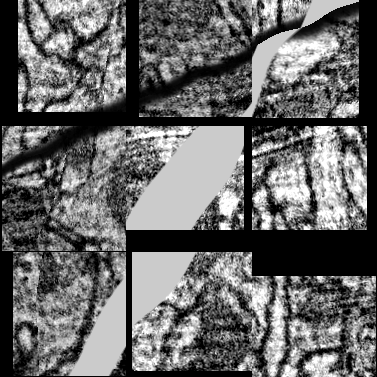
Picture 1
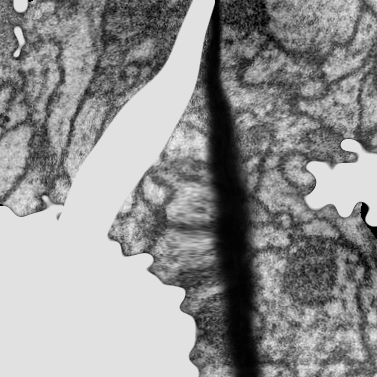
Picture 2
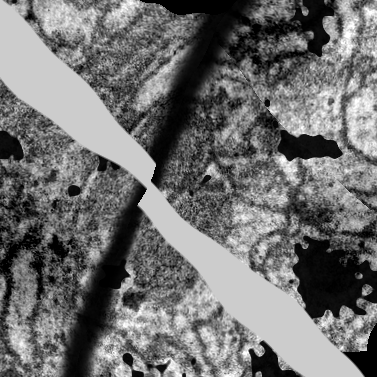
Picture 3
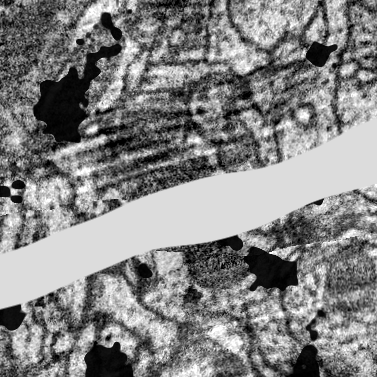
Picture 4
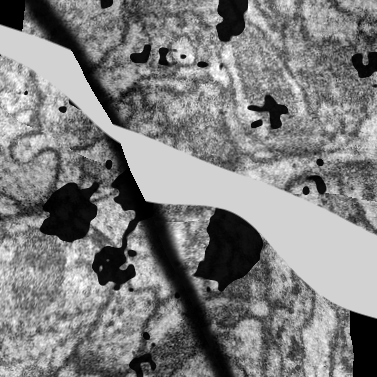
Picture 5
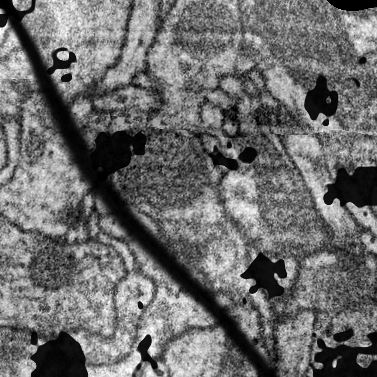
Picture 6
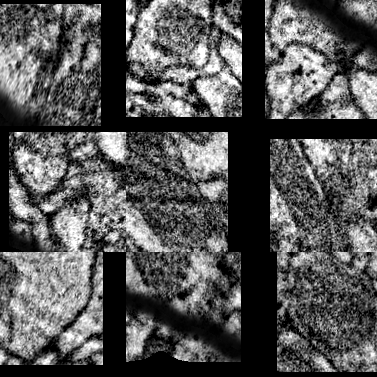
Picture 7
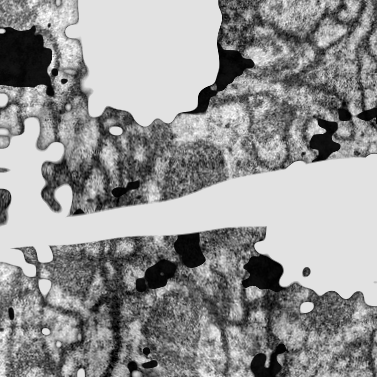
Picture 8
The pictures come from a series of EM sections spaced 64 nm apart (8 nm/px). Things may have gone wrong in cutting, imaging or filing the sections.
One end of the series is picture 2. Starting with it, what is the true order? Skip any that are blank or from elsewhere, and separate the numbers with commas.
2, 8, 1, 5, 4, 3, 7, 6

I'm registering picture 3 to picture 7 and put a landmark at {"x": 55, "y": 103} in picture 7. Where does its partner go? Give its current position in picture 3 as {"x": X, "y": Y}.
{"x": 268, "y": 183}

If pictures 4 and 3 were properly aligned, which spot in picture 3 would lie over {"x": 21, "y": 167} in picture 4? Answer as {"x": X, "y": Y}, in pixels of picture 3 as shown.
{"x": 72, "y": 237}

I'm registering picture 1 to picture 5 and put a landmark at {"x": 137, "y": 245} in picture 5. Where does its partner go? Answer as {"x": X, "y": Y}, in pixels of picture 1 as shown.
{"x": 104, "y": 238}

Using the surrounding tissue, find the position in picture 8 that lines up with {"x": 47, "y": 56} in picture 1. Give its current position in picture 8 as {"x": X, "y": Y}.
{"x": 340, "y": 49}

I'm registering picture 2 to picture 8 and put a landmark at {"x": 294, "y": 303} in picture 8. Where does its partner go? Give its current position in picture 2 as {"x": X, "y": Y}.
{"x": 269, "y": 280}

